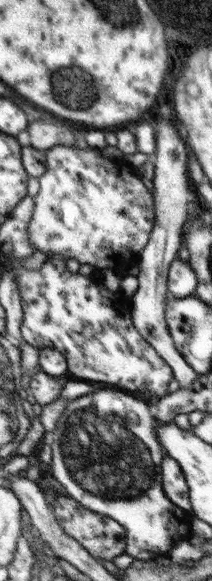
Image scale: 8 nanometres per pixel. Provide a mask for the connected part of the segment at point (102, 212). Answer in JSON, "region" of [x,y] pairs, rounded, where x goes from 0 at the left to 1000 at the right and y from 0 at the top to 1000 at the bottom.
{"region":[[[259,250],[212,260],[217,263],[217,294],[212,299],[184,305],[184,332],[160,339],[160,367],[151,370],[132,392],[137,417],[165,422],[184,432],[222,437],[288,437],[307,446],[363,446],[377,454],[415,453],[439,456],[462,468],[481,468],[500,461],[538,461],[557,453],[608,449],[608,446],[651,444],[665,430],[693,422],[708,411],[712,398],[726,394],[726,339],[693,327],[693,322],[665,315],[656,305],[599,298],[590,291],[561,291],[533,275],[495,272],[495,267],[467,267],[467,260],[429,260],[429,253],[377,256],[354,251]]]}

